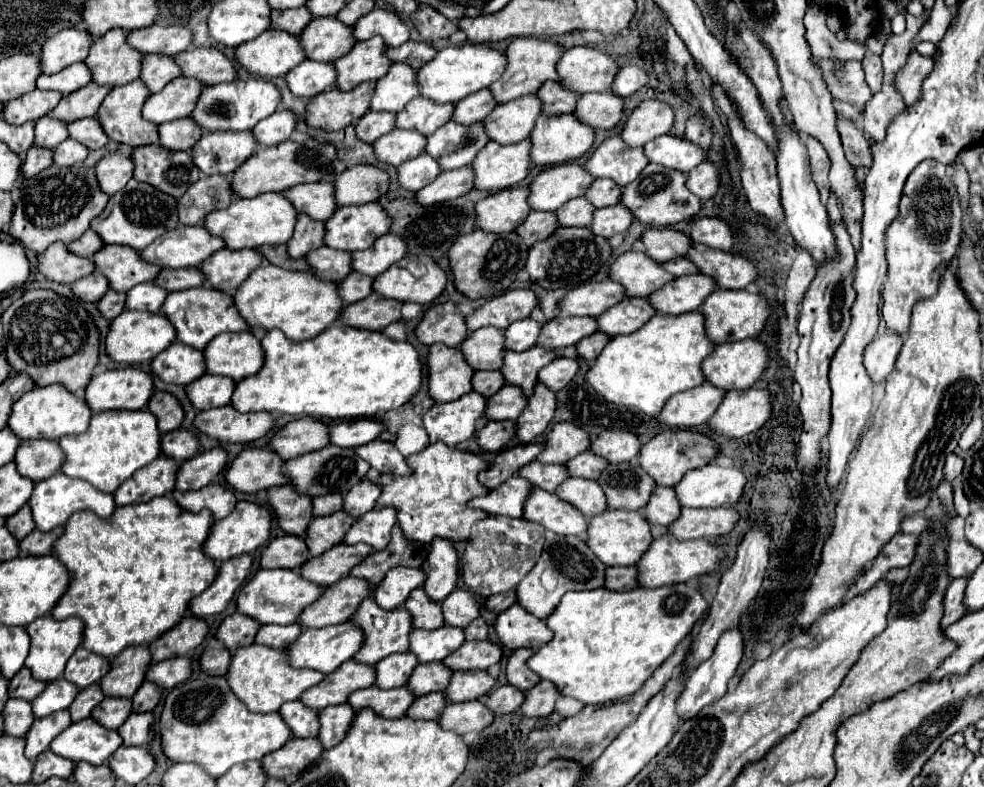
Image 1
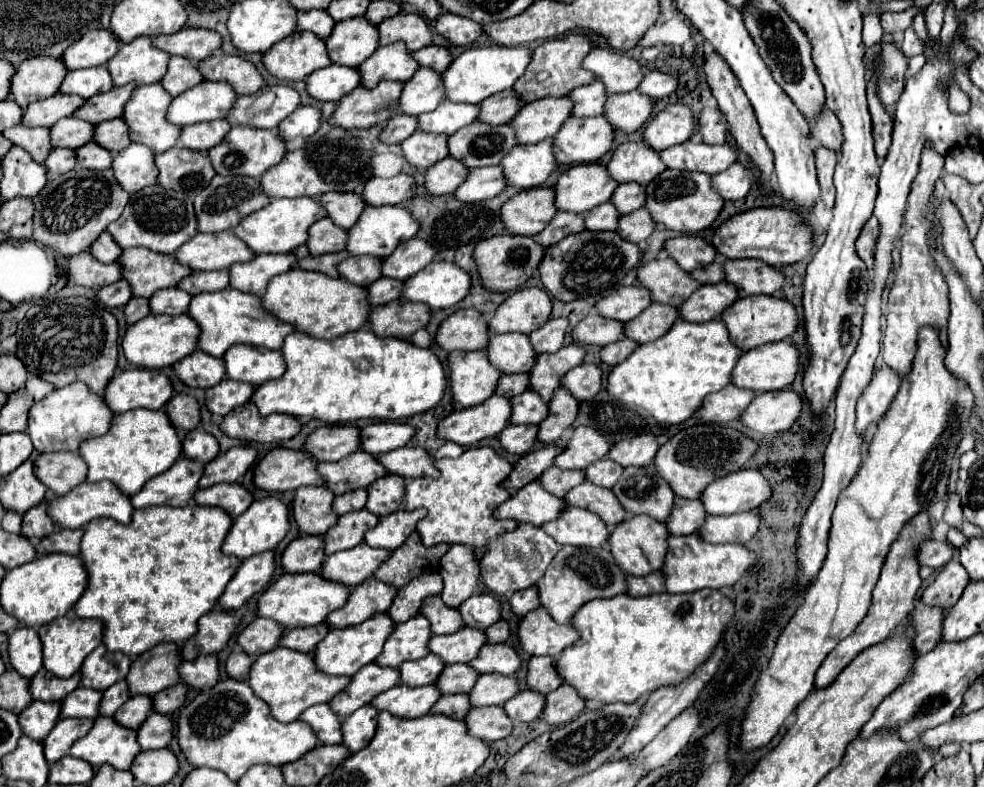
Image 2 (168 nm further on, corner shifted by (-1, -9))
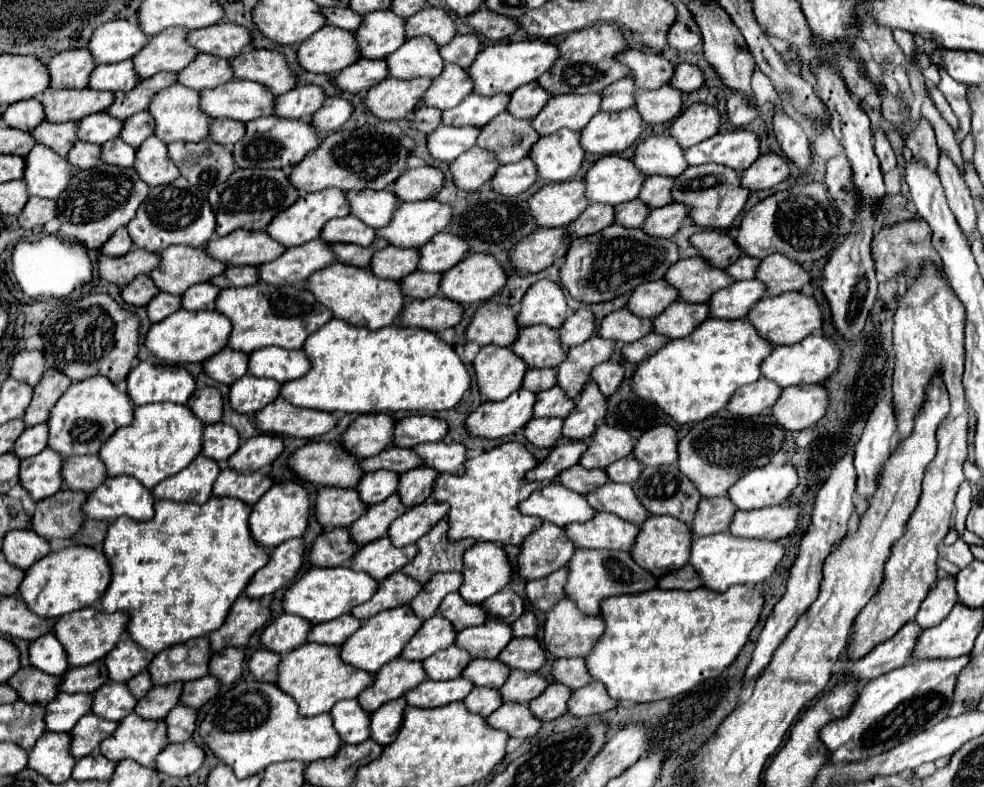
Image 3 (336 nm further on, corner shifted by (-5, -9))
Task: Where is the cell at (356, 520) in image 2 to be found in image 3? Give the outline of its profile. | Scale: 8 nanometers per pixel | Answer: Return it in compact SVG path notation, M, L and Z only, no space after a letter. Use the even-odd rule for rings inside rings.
M395 494L375 506L369 506L367 512L355 524L351 524L351 528L349 528L351 540L359 546L365 546L365 544L385 536L389 524L395 518L399 518L405 510L407 508L399 502L399 498Z

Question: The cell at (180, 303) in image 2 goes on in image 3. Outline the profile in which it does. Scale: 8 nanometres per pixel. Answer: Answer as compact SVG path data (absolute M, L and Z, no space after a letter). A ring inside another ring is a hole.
M209 282L191 286L185 294L181 294L181 308L185 310L213 310L215 308L215 296L219 294L219 288L215 288Z

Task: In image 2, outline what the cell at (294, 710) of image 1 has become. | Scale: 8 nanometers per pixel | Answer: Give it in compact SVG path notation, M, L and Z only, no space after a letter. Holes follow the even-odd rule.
M317 704L315 708L309 708L299 720L313 726L321 744L341 744L341 718L329 708L329 704Z

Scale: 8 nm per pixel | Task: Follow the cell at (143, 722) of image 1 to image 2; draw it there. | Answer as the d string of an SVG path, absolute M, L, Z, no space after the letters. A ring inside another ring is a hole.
M153 712L137 732L139 744L143 750L165 748L173 738L173 720L167 714Z

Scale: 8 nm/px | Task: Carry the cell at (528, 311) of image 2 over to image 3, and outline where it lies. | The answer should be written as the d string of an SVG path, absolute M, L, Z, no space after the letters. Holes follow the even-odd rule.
M539 280L525 292L521 300L521 308L517 312L517 324L523 326L545 324L549 328L559 328L565 316L567 316L567 302L561 286L551 280Z

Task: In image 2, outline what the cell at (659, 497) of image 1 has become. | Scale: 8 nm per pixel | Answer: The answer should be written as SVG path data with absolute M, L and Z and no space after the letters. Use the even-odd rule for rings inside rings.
M677 498L675 508L667 518L667 528L671 534L677 534L677 536L695 534L705 524L705 518L707 518L707 512L701 500Z

